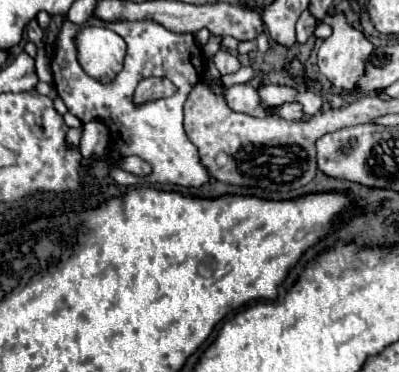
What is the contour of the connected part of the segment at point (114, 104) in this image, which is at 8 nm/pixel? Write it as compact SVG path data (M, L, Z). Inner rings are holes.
M63 17L63 25L57 33L57 51L51 59L51 71L53 71L53 85L59 93L59 97L65 101L67 111L81 121L99 119L105 123L113 135L113 145L121 153L121 157L135 155L151 165L151 173L147 177L139 177L133 173L127 173L121 169L121 161L111 169L111 177L115 183L125 187L141 187L149 183L175 183L183 187L199 187L207 181L207 171L199 161L197 147L185 139L183 129L183 103L185 95L197 85L201 75L205 73L205 55L201 47L195 43L193 33L173 33L159 25L157 21L145 19L145 21L101 21L101 19L87 19L83 25L71 23L67 17ZM83 27L107 27L115 31L119 37L127 41L127 55L123 69L117 73L117 77L111 83L101 83L93 77L89 77L77 59L77 45L75 37ZM145 77L165 77L171 83L177 85L177 93L167 99L147 101L141 105L135 105L133 93L141 79Z

